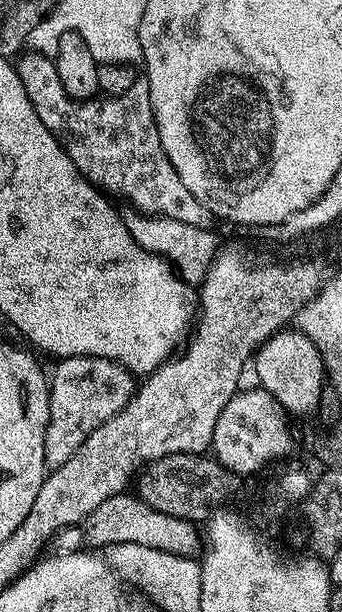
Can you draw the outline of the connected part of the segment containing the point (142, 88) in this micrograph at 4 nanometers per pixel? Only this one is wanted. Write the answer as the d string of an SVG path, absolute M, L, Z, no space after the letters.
M24 51L18 57L17 67L29 102L33 102L48 130L58 136L85 180L90 180L100 190L106 189L112 197L128 200L131 203L128 205L136 212L177 218L177 222L189 222L189 226L198 228L208 223L206 207L185 190L185 182L181 182L161 146L146 79L136 78L118 94L104 95L107 96L104 100L87 98L76 102L63 88L63 79L57 74L50 55Z

